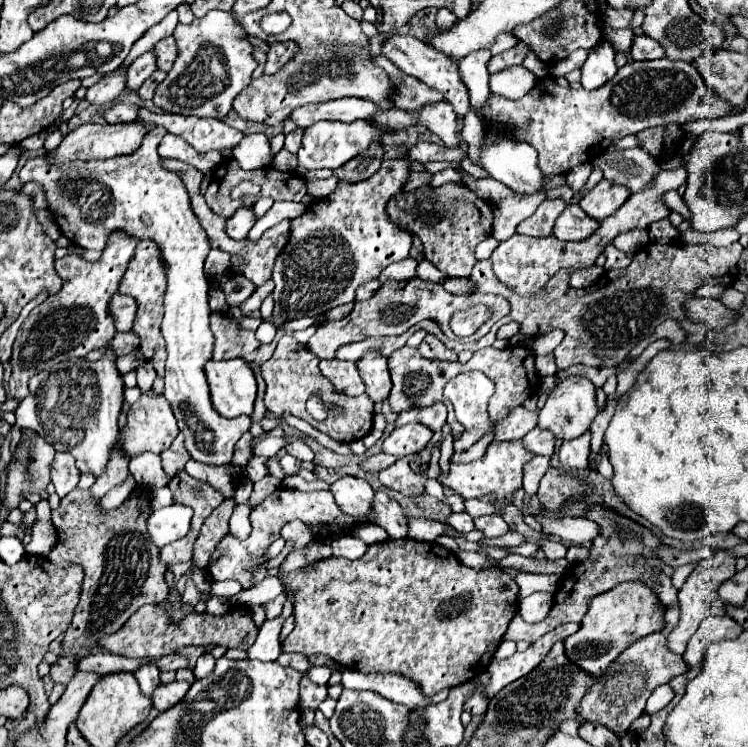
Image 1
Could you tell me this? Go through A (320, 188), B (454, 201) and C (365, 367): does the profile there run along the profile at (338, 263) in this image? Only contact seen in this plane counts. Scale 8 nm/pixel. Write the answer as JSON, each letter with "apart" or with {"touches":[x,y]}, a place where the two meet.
{"A":{"touches":[329,194]},"B":{"touches":[390,217]},"C":"apart"}

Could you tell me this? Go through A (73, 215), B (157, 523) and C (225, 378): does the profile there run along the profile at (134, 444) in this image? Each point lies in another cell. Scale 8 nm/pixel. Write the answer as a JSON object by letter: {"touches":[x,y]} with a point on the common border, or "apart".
{"A":{"touches":[172,411]},"B":"apart","C":"apart"}

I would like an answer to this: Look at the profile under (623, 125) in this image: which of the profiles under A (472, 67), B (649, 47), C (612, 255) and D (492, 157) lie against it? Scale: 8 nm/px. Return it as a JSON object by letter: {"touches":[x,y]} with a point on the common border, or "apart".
{"A":{"touches":[484,102]},"B":{"touches":[648,59]},"C":"apart","D":{"touches":[536,154]}}

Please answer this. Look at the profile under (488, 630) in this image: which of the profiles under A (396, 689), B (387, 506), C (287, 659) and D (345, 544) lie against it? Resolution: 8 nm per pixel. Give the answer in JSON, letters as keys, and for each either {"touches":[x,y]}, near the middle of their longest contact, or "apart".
{"A":{"touches":[401,676]},"B":{"touches":[398,538]},"C":{"touches":[296,651]},"D":{"touches":[350,558]}}

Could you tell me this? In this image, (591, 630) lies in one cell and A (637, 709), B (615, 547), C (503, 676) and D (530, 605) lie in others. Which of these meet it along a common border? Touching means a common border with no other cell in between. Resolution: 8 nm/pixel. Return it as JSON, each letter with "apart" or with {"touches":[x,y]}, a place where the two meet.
{"A":{"touches":[627,647]},"B":{"touches":[589,603]},"C":{"touches":[573,633]},"D":"apart"}

